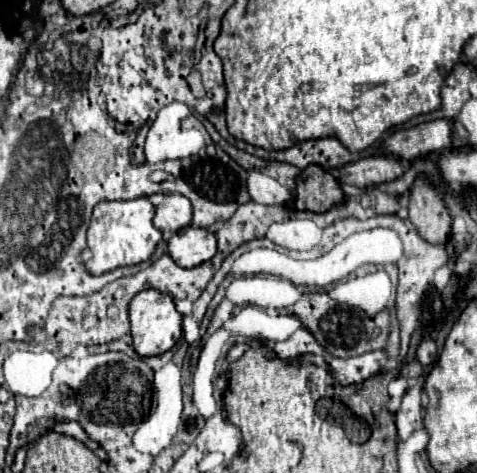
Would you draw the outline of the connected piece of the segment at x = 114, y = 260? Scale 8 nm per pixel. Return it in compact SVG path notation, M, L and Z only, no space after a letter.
M135 198L125 202L99 202L93 210L93 218L87 230L87 244L91 250L91 260L85 262L91 274L103 274L119 266L133 266L145 262L155 252L163 232L153 226L155 206L149 198Z

